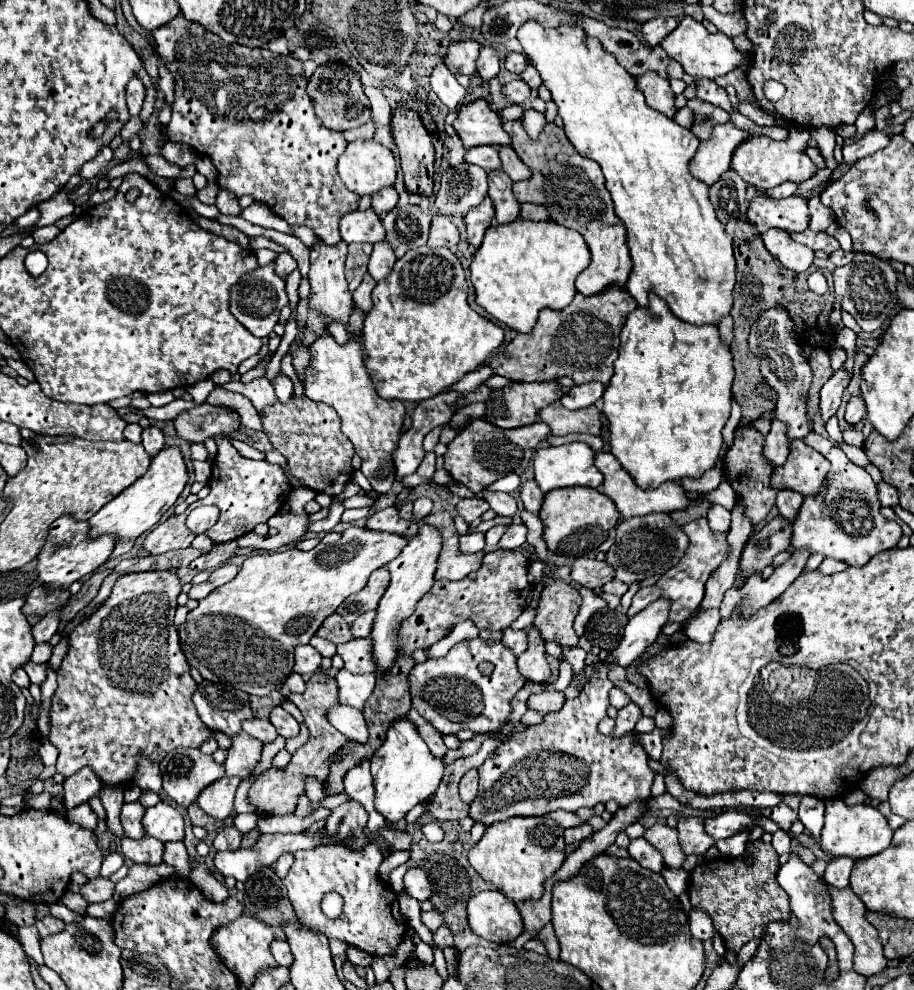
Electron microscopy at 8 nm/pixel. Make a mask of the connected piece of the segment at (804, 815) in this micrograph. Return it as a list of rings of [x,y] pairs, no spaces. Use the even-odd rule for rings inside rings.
[[[802,796],[798,818],[806,826],[806,830],[812,834],[812,838],[818,840],[822,824],[824,824],[824,802],[816,800],[814,796]]]

